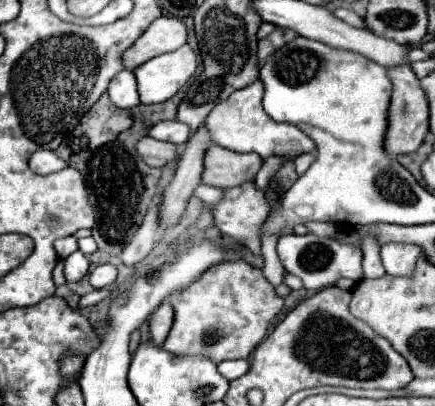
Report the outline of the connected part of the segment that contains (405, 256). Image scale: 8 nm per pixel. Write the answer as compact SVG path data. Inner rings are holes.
M409 244L381 246L381 262L391 276L413 276L419 258L419 248Z

